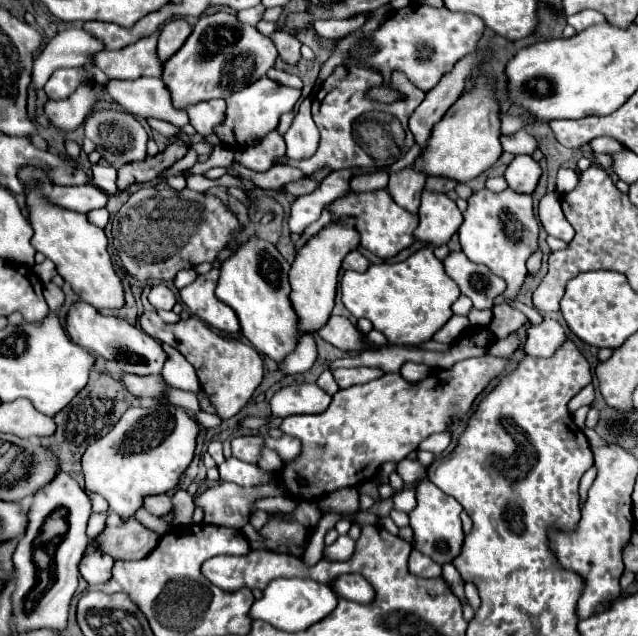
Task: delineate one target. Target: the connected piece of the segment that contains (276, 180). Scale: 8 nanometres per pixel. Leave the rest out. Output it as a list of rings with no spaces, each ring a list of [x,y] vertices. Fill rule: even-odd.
[[[234,162],[232,166],[239,173],[240,177],[250,179],[259,188],[264,189],[280,188],[304,176],[299,169],[286,163],[284,165],[274,165],[266,172],[255,172],[237,162]]]

